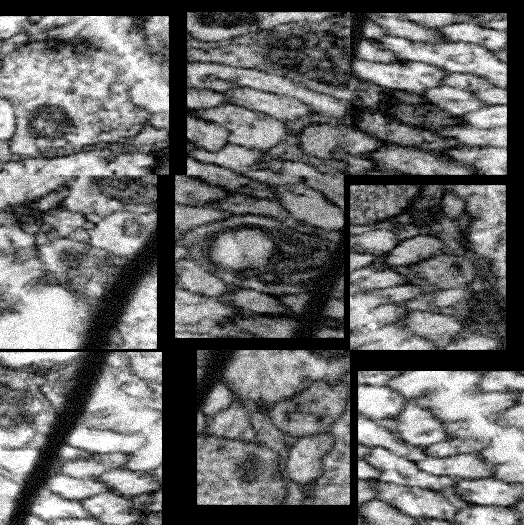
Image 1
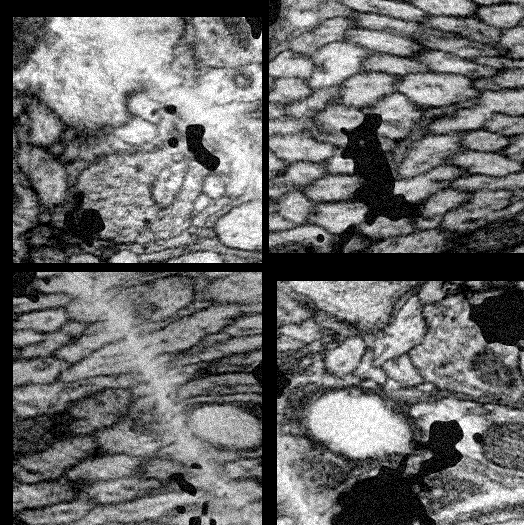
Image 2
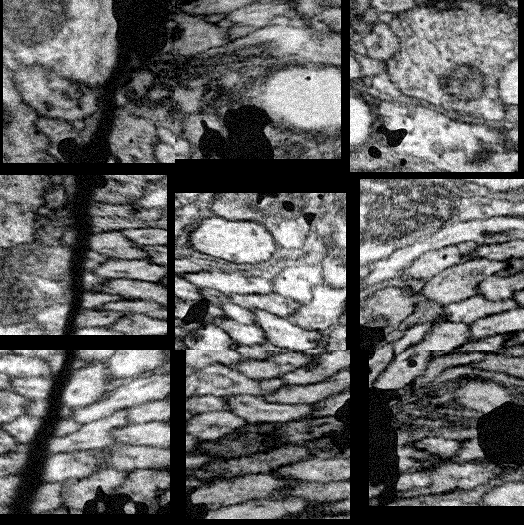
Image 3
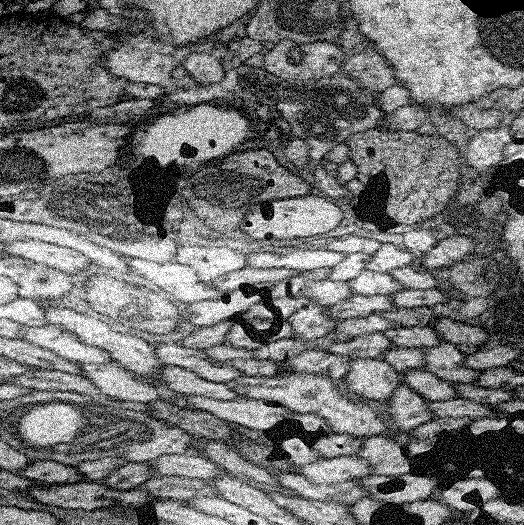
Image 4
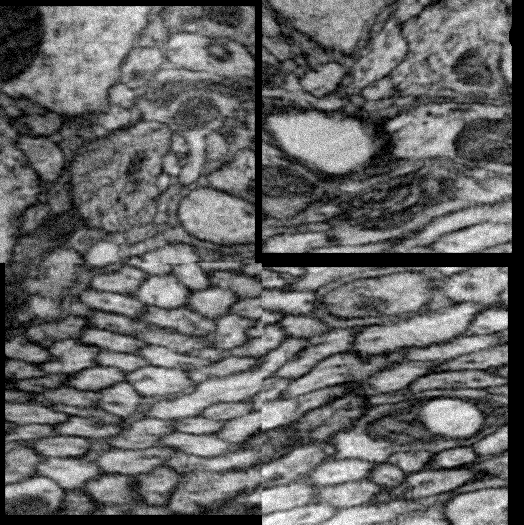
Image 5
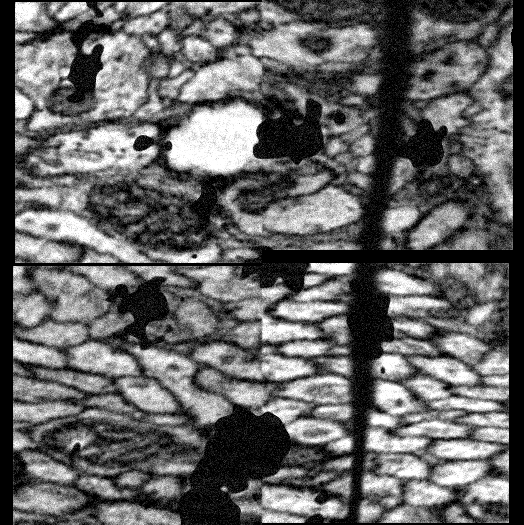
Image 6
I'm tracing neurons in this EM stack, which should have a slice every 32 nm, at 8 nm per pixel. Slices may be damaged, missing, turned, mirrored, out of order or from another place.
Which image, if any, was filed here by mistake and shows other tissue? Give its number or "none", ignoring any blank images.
none

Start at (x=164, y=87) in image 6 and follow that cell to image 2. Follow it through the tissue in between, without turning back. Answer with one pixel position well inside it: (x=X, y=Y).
(x=401, y=369)

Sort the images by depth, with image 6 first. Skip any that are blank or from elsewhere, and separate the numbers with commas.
6, 3, 1, 4, 5, 2

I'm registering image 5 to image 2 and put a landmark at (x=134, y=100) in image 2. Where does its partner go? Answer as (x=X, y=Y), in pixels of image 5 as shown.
(x=115, y=91)

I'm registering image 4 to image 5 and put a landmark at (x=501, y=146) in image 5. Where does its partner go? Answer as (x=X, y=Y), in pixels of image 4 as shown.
(x=2, y=171)

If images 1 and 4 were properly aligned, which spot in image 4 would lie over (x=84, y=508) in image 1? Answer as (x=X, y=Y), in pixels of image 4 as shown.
(x=293, y=326)

